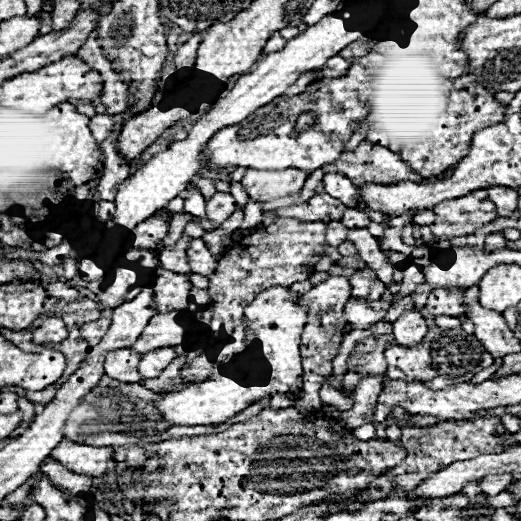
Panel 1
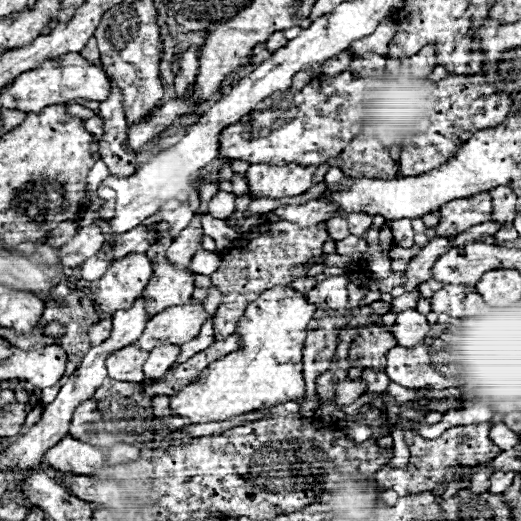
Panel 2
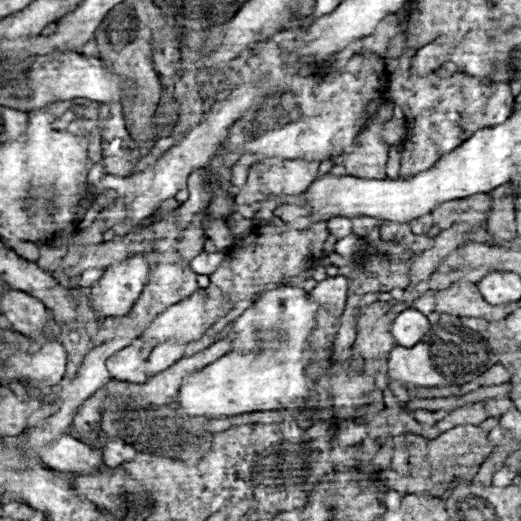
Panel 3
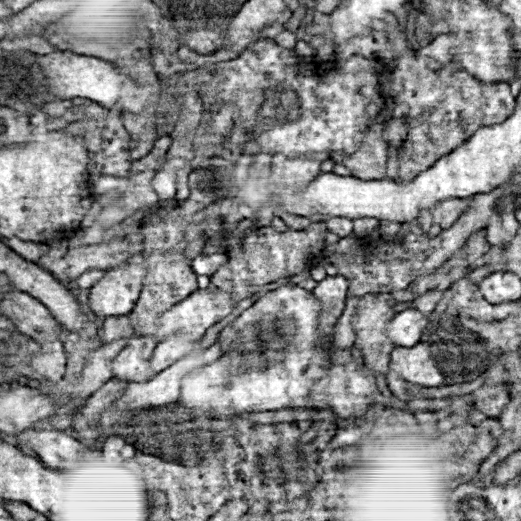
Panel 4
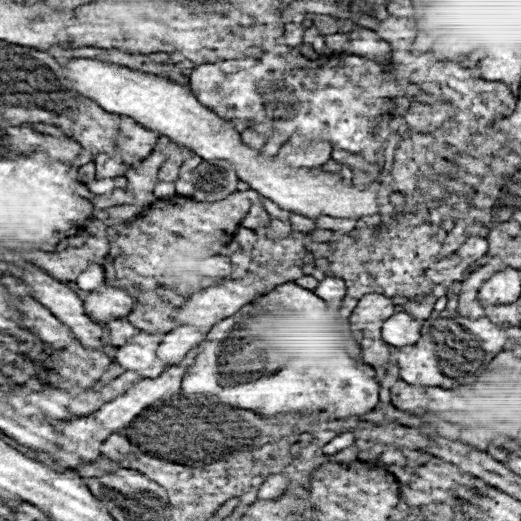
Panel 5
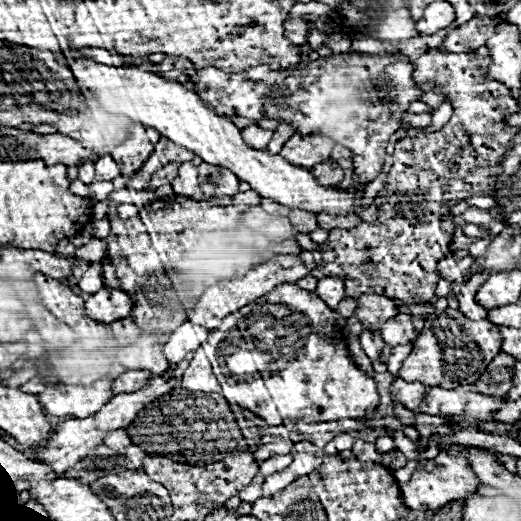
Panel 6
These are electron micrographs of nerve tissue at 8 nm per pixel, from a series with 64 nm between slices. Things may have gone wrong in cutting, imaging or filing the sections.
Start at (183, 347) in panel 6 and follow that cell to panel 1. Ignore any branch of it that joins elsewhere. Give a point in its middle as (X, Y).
(152, 364)

